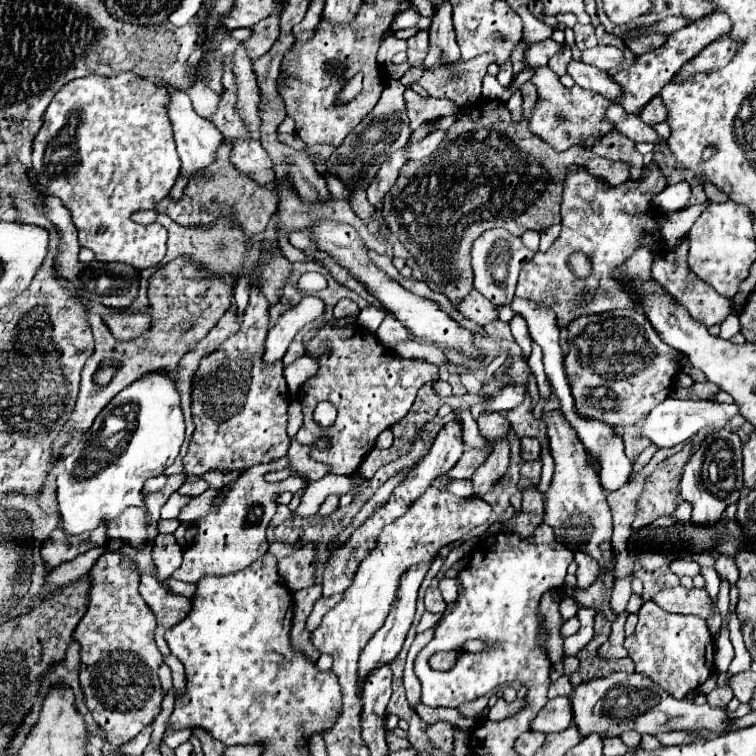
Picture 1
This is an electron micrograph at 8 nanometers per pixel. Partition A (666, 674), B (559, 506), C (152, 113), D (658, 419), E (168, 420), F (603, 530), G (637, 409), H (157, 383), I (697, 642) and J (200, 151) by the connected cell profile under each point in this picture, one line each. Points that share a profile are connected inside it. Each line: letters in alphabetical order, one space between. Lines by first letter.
A I
B F
C
D
E H
G
J

